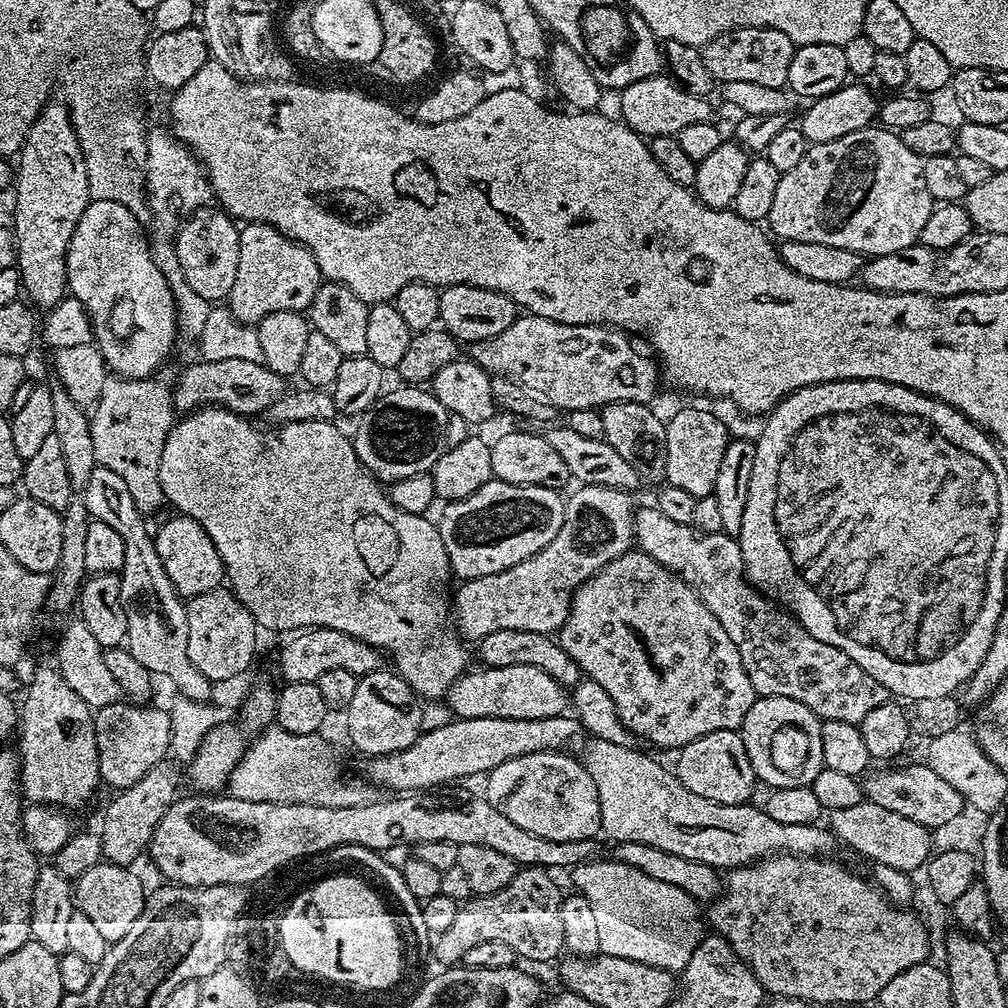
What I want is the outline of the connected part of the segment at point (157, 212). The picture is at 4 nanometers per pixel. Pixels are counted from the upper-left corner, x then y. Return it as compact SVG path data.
M167 127L147 129L148 153L146 154L146 182L148 183L148 212L157 220L160 226L176 226L182 218L187 218L199 208L205 207L213 199L212 183L208 181L208 173L204 171L204 165L197 160L192 149L176 139Z

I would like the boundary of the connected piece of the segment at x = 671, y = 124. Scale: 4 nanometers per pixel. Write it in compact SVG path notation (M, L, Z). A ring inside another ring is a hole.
M668 74L642 78L642 82L630 82L630 86L619 89L618 96L620 96L619 119L645 138L676 136L682 130L686 130L686 126L694 126L694 122L709 122L713 119L712 100L688 93L683 85Z

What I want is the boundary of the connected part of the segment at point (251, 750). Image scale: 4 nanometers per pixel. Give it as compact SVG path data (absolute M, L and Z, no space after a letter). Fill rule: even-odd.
M278 726L265 728L249 743L243 759L228 779L227 795L242 802L317 804L326 808L349 808L365 803L369 799L367 790L336 773L322 737L290 734Z

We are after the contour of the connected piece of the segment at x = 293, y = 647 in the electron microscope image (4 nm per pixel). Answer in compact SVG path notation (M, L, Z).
M314 628L301 631L293 635L292 640L280 652L280 672L285 677L287 683L310 682L316 683L322 674L330 670L350 670L357 678L381 671L382 653L379 648L370 646L350 634L342 634L340 630L330 630L329 628Z

